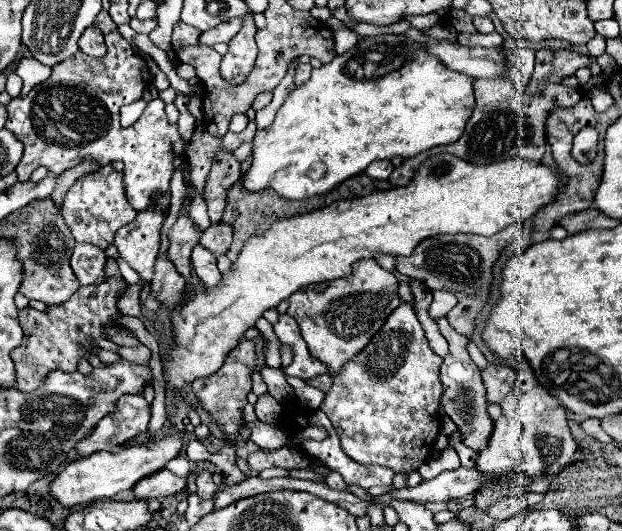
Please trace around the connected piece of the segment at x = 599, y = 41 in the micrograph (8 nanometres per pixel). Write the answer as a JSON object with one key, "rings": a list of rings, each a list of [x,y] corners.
{"rings":[[[596,34],[596,36],[588,42],[588,54],[590,54],[592,58],[596,58],[596,56],[604,54],[604,46],[606,46],[606,38],[600,36],[600,34]]]}

